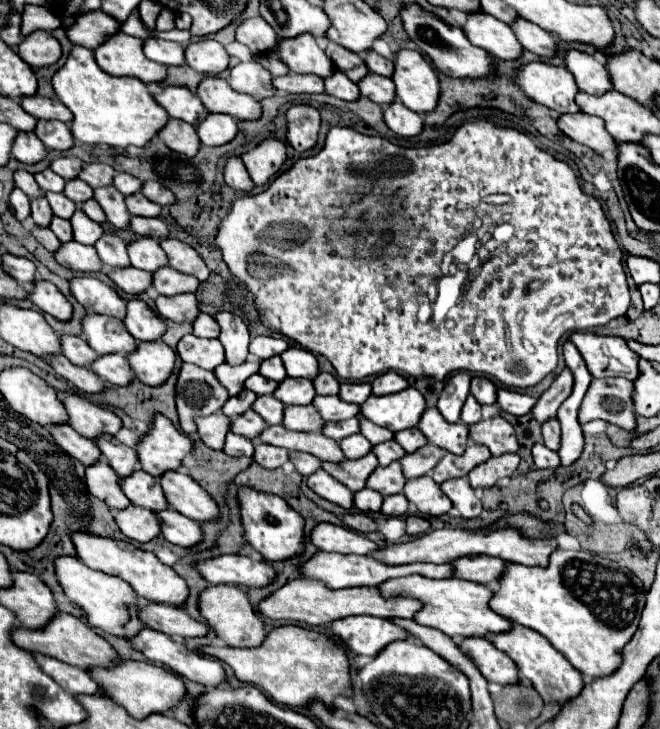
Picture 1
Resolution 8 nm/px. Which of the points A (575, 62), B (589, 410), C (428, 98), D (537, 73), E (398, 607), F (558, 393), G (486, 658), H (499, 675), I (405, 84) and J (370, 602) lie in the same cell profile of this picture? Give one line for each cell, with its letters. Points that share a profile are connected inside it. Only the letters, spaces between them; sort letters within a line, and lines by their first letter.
A
B
C I
D
E J
F
G H

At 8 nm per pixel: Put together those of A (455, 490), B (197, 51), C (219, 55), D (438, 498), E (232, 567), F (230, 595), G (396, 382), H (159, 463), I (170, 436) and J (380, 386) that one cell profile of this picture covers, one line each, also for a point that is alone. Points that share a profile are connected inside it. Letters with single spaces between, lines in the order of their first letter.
A
B C
D
E
F
G J
H I

